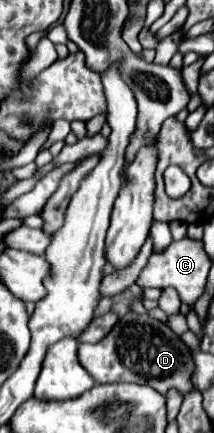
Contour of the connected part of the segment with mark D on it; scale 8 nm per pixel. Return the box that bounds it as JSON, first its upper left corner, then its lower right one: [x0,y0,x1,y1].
[78,312,196,396]

